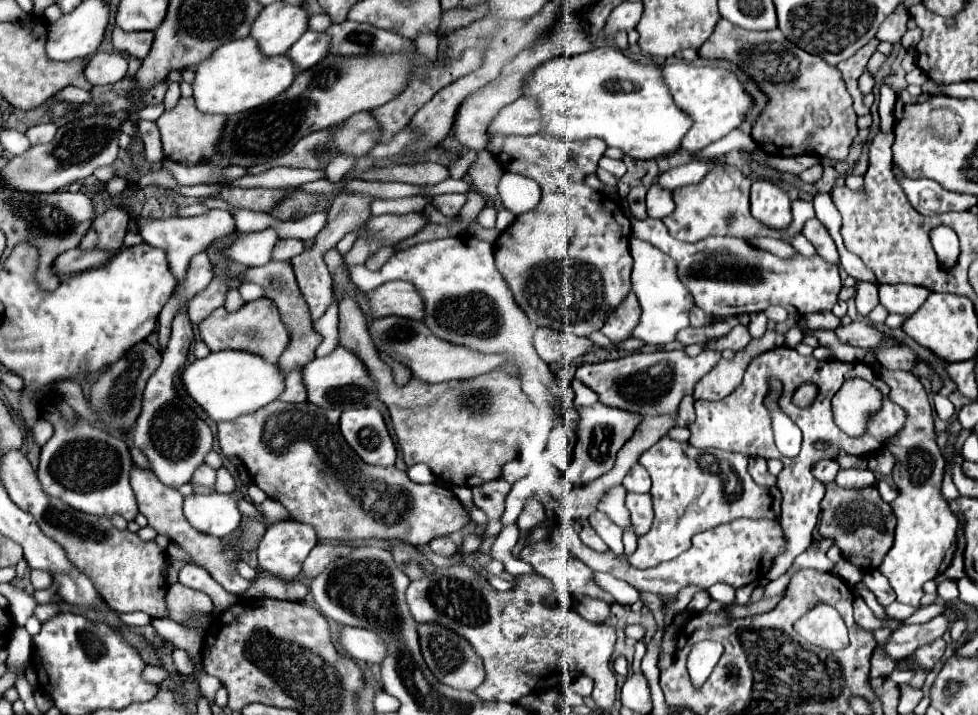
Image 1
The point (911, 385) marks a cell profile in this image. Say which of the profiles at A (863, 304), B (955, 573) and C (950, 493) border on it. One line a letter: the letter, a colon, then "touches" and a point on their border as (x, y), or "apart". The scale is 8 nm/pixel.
A: apart
B: touches (951, 562)
C: touches (941, 487)

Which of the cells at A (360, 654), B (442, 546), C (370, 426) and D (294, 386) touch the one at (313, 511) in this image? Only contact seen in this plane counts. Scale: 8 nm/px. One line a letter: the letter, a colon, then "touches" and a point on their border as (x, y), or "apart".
A: apart
B: touches (439, 536)
C: touches (355, 451)
D: touches (292, 402)

